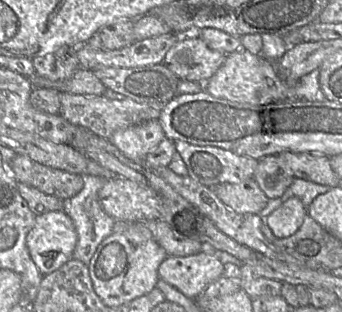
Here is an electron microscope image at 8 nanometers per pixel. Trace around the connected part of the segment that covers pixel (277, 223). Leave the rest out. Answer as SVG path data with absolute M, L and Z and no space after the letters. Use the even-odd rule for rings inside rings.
M292 197L276 208L265 220L277 238L286 238L300 228L306 215L307 209L302 201Z

